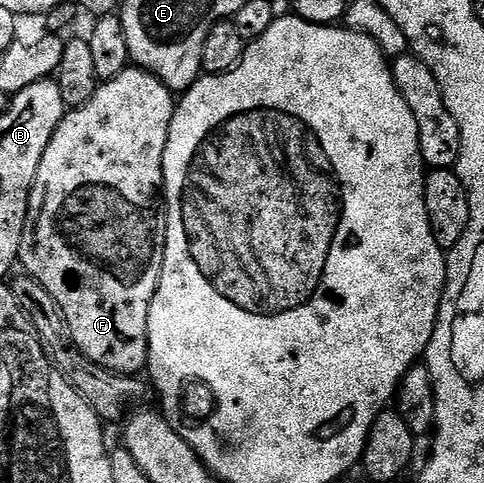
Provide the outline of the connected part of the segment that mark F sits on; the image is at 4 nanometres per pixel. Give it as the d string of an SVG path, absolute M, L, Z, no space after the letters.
M129 67L114 79L97 84L94 95L84 105L78 105L69 108L64 114L64 118L58 123L58 127L54 131L54 135L50 139L50 143L46 147L46 151L42 151L42 163L38 163L38 175L34 175L34 183L32 184L32 190L28 196L28 218L26 219L26 230L30 231L25 236L22 247L20 248L20 260L19 264L24 265L23 272L29 277L33 277L41 287L46 291L50 291L50 295L54 299L54 303L60 308L60 315L64 318L64 328L67 329L69 338L73 345L88 357L94 363L98 363L103 369L111 369L113 373L117 375L136 375L141 372L148 364L148 312L150 311L150 303L154 299L154 291L158 287L160 282L160 266L154 263L158 257L158 246L162 241L162 190L164 188L164 152L166 151L166 143L168 142L168 136L170 135L170 127L172 126L172 120L176 114L176 107L178 101L174 96L171 89L168 89L160 82L156 76L152 73L147 73L145 69L139 67Z

